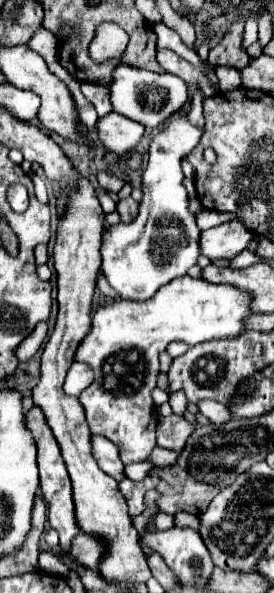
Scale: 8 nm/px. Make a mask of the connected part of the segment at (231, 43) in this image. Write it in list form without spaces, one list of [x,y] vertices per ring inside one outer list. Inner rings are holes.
[[[238,18],[226,30],[222,42],[210,49],[208,61],[214,68],[228,65],[241,70],[248,65],[250,57],[246,50],[242,48],[244,26],[245,19]]]

